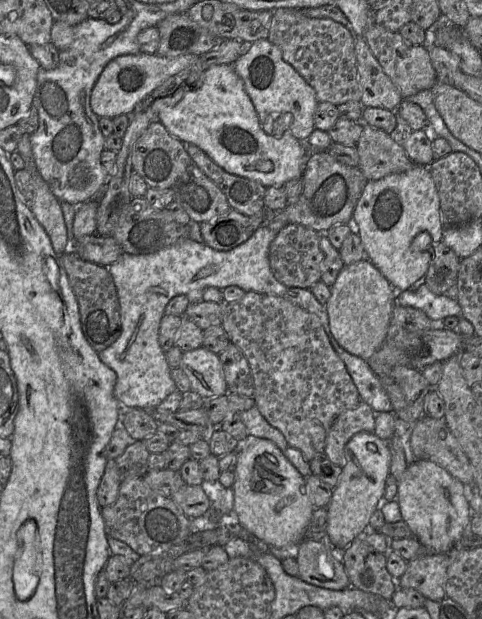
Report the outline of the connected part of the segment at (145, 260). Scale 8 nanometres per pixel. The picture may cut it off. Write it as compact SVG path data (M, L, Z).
M260 226L248 240L229 251L218 251L205 243L187 238L151 254L123 254L117 262L104 266L111 274L117 289L122 330L119 338L99 352L98 356L117 375L113 394L122 409L155 409L169 394L177 390L166 353L159 344L160 323L168 302L177 295L186 295L190 303L195 303L202 300L202 291L207 287L222 290L228 286L238 286L245 292L282 297L317 315L331 345L344 362L361 401L376 413L393 411L380 378L374 374L367 361L347 352L333 337L325 305L316 299L310 289L288 287L274 277L268 255L270 244L276 235L267 226Z

